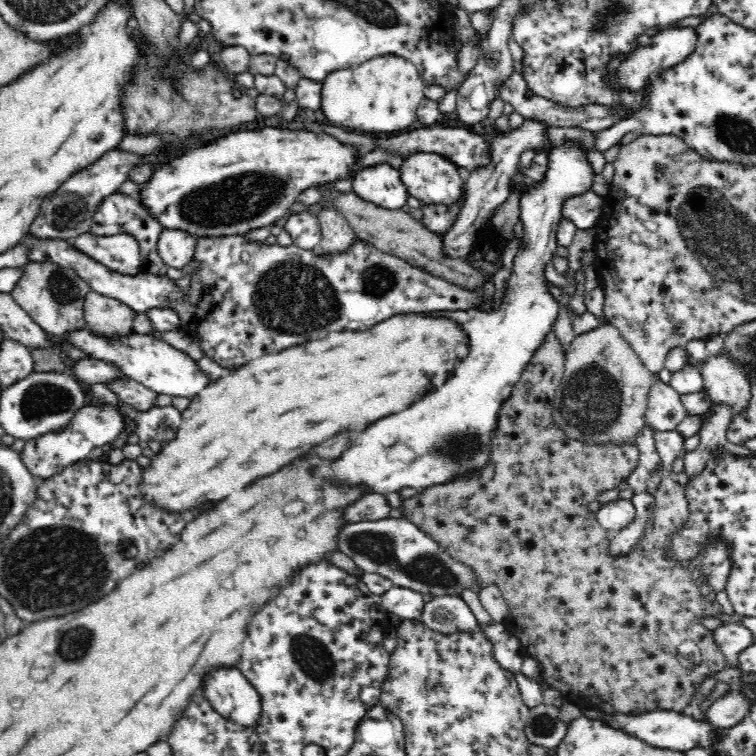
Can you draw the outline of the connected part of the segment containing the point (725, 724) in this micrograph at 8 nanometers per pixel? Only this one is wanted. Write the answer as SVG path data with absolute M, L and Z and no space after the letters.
M736 690L712 702L706 710L705 718L710 726L716 729L732 728L748 714L750 708L750 701L740 693L740 690Z

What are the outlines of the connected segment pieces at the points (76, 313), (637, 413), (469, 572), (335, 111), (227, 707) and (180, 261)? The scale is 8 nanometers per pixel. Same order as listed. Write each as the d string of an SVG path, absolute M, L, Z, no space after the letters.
M29 261L21 267L20 278L10 293L36 325L50 336L58 337L68 330L78 330L85 325L83 304L86 293L90 289L74 269L63 267L55 262Z
M611 323L577 335L566 348L566 372L562 385L556 390L556 425L560 425L568 437L587 443L635 442L637 432L645 426L646 395L653 383L653 373L644 366L638 353L623 337L620 329Z
M406 517L384 518L384 520L365 520L350 523L340 532L340 552L352 557L365 573L376 573L390 579L394 585L412 589L422 594L432 596L454 595L460 596L464 590L479 592L480 579L474 567L456 559L448 553L448 549L442 547L438 541L428 536L428 533L419 529L416 524L410 522Z
M384 54L380 58L371 58L360 66L332 71L321 83L320 108L324 116L328 118L328 122L338 128L346 126L346 128L362 130L362 132L396 132L396 130L404 130L416 124L418 122L416 110L420 106L420 100L425 97L426 85L412 62L395 54Z
M238 667L216 672L212 682L206 682L204 690L200 692L220 715L233 719L236 724L247 728L260 725L263 700Z
M183 230L160 231L157 252L164 265L182 269L196 250L196 236Z

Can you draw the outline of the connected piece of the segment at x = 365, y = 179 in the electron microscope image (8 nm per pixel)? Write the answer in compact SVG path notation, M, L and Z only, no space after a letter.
M387 163L364 167L358 174L355 174L351 181L355 194L358 194L364 201L376 204L384 209L402 210L408 202L408 198L411 197L407 187L402 184L403 180L400 180L400 172L394 170L394 167Z

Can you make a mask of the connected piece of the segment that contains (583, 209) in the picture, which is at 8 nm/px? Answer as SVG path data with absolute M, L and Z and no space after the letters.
M593 191L570 196L562 205L562 217L574 226L586 230L595 227L603 214L603 197Z

